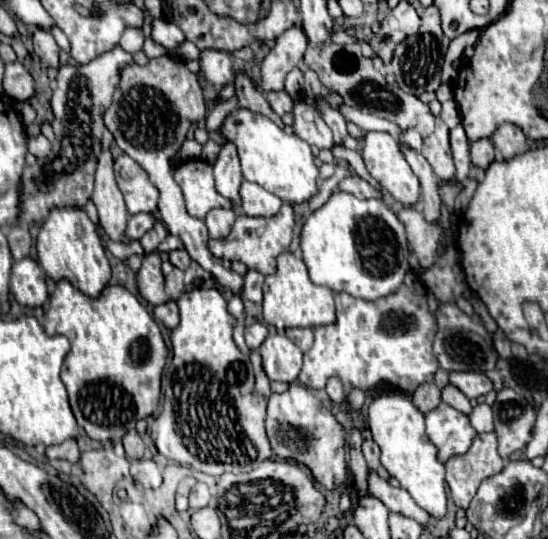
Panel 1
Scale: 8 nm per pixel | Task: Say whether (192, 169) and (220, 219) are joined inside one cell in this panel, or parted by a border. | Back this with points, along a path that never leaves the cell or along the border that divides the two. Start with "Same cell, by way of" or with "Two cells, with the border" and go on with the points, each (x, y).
Two cells, with the border (204, 220), (207, 217), (207, 214), (211, 210), (214, 210), (215, 208), (232, 209)

